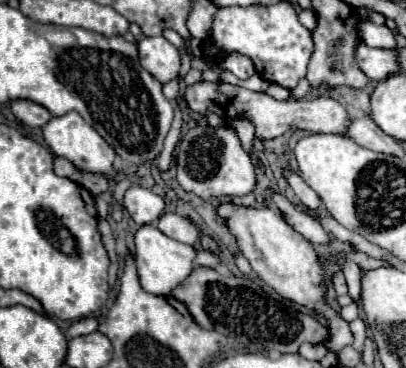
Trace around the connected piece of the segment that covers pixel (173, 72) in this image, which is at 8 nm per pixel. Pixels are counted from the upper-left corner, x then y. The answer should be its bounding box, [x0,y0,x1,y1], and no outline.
[138,37,180,83]

